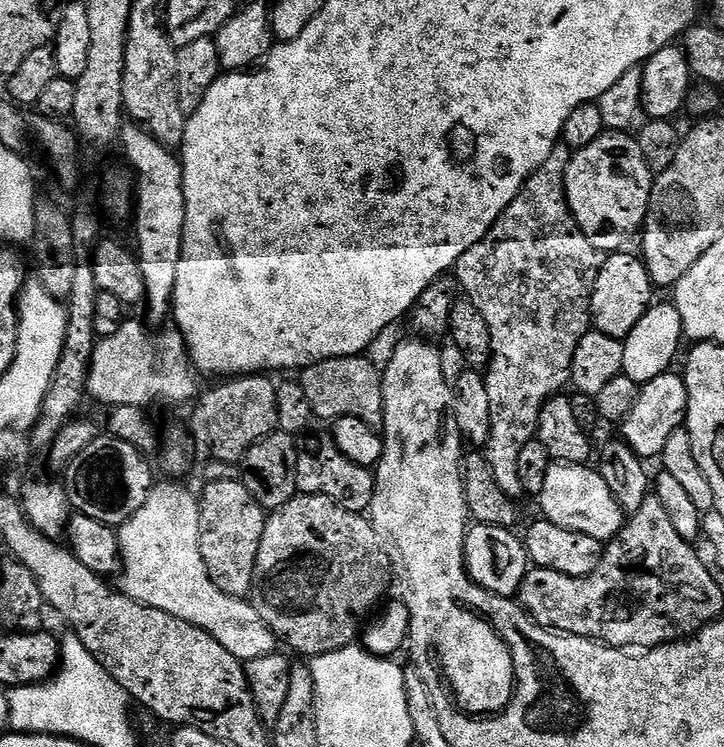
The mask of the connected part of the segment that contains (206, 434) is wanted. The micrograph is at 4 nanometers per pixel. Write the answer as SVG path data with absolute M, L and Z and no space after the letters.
M253 374L250 376L237 376L235 378L225 379L217 388L212 388L208 393L201 395L199 399L195 401L194 407L196 409L192 412L192 428L190 427L190 435L194 443L196 443L197 449L202 453L205 452L205 457L217 460L218 463L236 464L244 459L244 455L250 450L250 446L254 446L254 442L258 442L262 438L266 438L271 432L277 431L276 423L278 422L278 394L276 393L277 381L268 374Z

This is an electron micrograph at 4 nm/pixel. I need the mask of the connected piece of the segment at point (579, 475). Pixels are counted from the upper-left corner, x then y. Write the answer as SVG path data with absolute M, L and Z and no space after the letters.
M553 462L546 470L546 482L538 497L543 519L562 526L562 530L574 530L578 534L590 534L601 542L613 540L624 526L626 513L610 494L606 478L588 464L561 464Z

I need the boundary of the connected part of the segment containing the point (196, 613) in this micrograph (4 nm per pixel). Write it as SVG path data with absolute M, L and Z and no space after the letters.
M180 482L153 483L150 494L146 498L146 506L134 514L125 524L118 529L120 537L120 563L122 571L119 573L119 591L125 596L134 598L151 608L166 610L166 614L174 614L174 618L182 618L182 622L190 622L206 634L210 634L234 658L241 662L247 662L254 658L262 658L266 654L277 651L278 641L276 635L268 629L266 622L258 614L258 610L252 607L247 599L231 596L218 586L210 578L206 570L206 562L202 558L202 546L200 545L200 501L192 495L191 487Z

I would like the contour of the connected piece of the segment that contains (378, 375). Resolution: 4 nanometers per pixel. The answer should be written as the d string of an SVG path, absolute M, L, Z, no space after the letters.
M367 355L335 356L312 364L299 373L298 383L306 390L306 398L310 398L313 417L320 416L325 422L338 418L362 418L371 428L380 430L384 426L384 399L382 386L384 378L381 369L376 368Z

